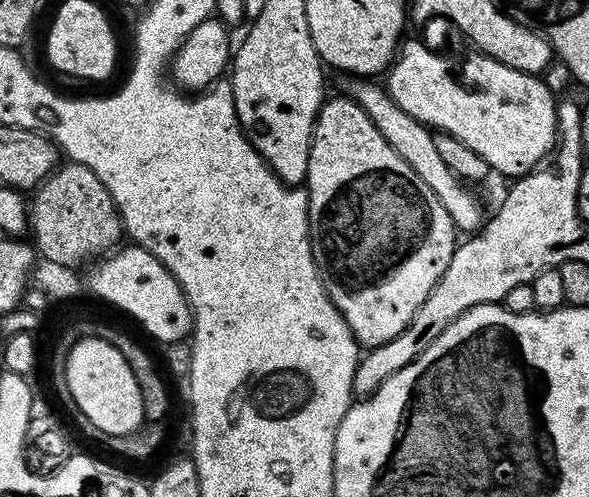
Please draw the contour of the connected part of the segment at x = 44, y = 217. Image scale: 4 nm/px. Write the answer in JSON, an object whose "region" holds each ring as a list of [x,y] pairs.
{"region":[[[72,161],[60,165],[57,172],[52,173],[34,191],[33,197],[35,197],[35,202],[33,198],[33,205],[29,210],[31,236],[35,238],[33,244],[42,259],[77,270],[85,262],[90,263],[116,249],[117,243],[115,241],[118,240],[119,234],[121,238],[124,233],[119,207],[109,196],[105,184],[101,184],[101,180],[97,180],[97,176],[89,168],[85,168],[79,162]]]}

